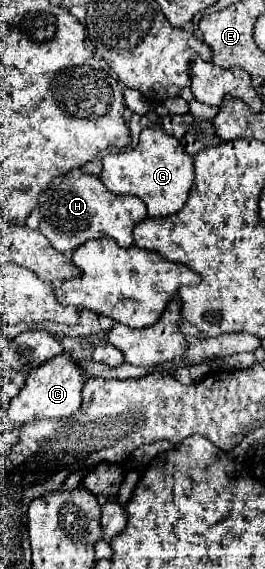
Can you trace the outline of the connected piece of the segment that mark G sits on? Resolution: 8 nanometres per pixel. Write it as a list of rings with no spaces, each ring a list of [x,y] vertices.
[[[146,128],[140,134],[140,144],[132,150],[120,152],[120,154],[108,154],[102,158],[104,170],[100,174],[100,180],[104,186],[118,196],[132,194],[140,198],[150,218],[162,218],[178,212],[186,200],[188,192],[192,188],[192,158],[184,152],[182,144],[174,140],[174,136],[162,132],[160,128]]]

